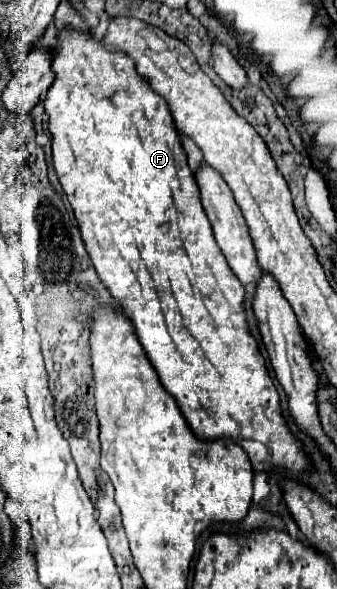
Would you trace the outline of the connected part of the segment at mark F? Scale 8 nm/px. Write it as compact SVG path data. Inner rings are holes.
M62 28L56 34L54 44L50 44L50 52L52 52L52 72L56 74L56 78L54 78L52 86L48 88L48 92L46 92L42 102L44 102L44 110L48 114L48 132L52 134L52 158L54 158L56 176L58 176L58 180L60 180L60 184L62 184L66 196L68 196L68 202L70 202L72 210L74 210L78 228L82 232L82 240L86 244L86 250L88 250L94 266L96 266L96 272L98 272L100 280L110 290L114 300L118 300L118 304L122 306L124 314L130 316L130 320L132 320L132 324L136 328L138 340L144 346L152 366L156 368L162 386L176 398L186 422L190 424L190 428L194 430L196 436L200 436L204 440L230 436L232 440L236 440L246 450L246 454L250 456L250 462L254 464L254 468L262 470L262 472L266 472L266 470L270 470L274 466L282 466L282 468L290 468L290 470L310 470L310 460L306 458L306 454L302 450L302 444L290 434L290 430L288 430L288 426L286 426L286 422L284 422L284 418L280 414L278 392L274 388L272 378L268 376L268 370L264 366L264 358L262 358L262 354L258 350L258 344L252 338L252 334L248 332L248 324L246 324L246 316L244 316L244 308L242 308L242 300L244 300L242 284L256 282L260 278L262 268L258 266L256 250L252 248L252 240L248 236L248 228L244 224L244 216L242 216L242 212L240 212L240 208L238 208L238 204L236 204L236 200L232 196L232 190L228 188L228 184L224 182L220 172L216 172L206 162L202 162L196 172L190 170L186 152L184 152L182 142L178 138L178 132L176 132L176 126L174 126L174 120L170 116L166 100L160 94L154 92L154 88L150 86L150 82L144 76L140 76L136 72L136 64L134 64L134 60L128 54L106 50L104 44L102 44L102 38L94 38L90 34L84 34L84 32L72 30L72 28Z

